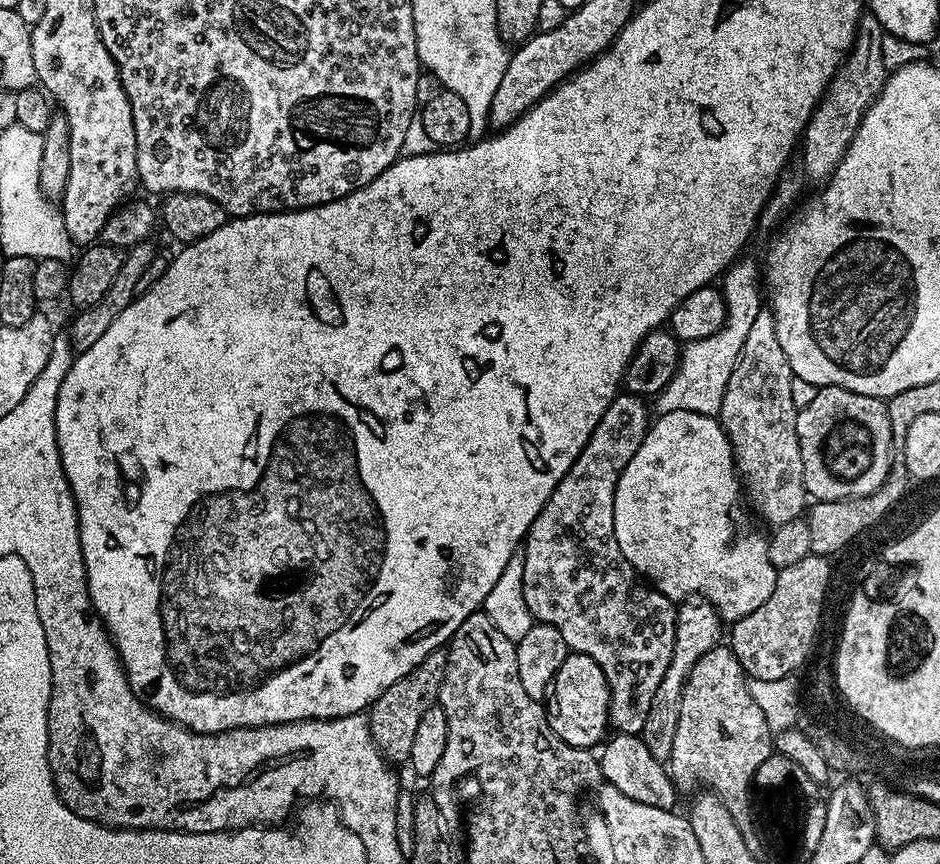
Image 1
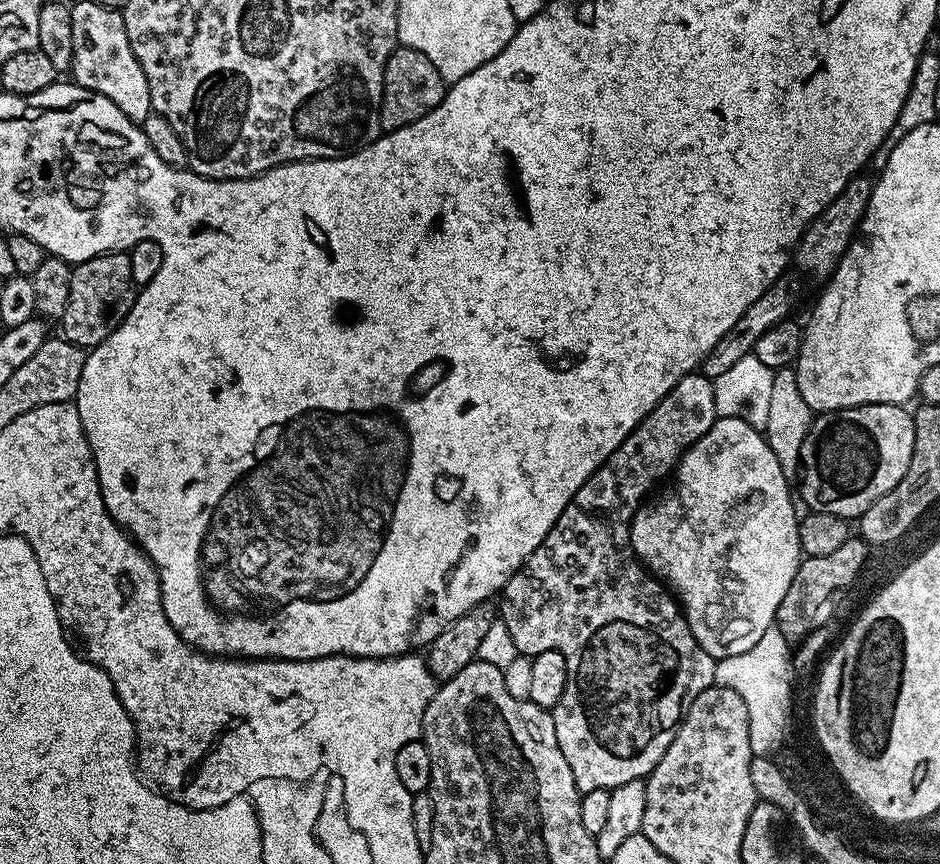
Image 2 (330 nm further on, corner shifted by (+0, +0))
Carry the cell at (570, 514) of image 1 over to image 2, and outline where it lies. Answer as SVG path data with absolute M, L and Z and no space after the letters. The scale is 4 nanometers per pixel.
M700 370L683 376L678 386L674 386L670 394L666 394L666 398L658 402L658 406L654 406L650 415L625 438L622 446L618 446L618 450L614 450L614 454L608 456L604 465L573 494L566 510L562 510L558 522L554 522L550 534L546 534L538 550L534 550L534 554L530 554L525 564L510 577L502 593L504 601L499 601L499 615L503 619L506 630L510 630L510 638L514 638L517 653L535 654L554 650L560 652L562 658L566 658L568 667L566 690L562 690L562 698L557 702L555 708L551 709L551 714L554 718L554 730L558 734L558 746L566 762L570 762L570 774L574 774L576 789L581 794L590 790L611 790L624 785L625 782L644 780L649 776L654 766L658 766L662 754L666 754L670 742L674 742L674 734L680 729L680 721L684 719L684 711L688 709L690 702L694 702L694 698L698 698L698 694L702 694L704 688L713 687L716 678L716 661L710 654L706 654L706 650L702 650L702 646L698 646L673 593L657 577L649 574L644 565L636 559L630 542L630 530L634 514L645 503L644 495L651 490L652 484L658 483L663 476L671 477L676 465L680 462L680 455L694 442L698 442L698 438L702 438L702 434L706 434L706 430L710 430L710 426L717 419L712 381Z

